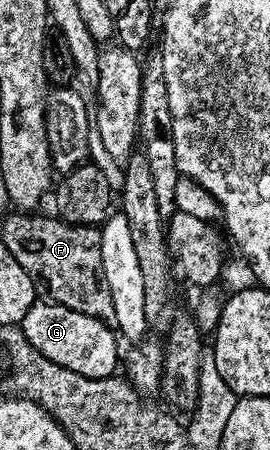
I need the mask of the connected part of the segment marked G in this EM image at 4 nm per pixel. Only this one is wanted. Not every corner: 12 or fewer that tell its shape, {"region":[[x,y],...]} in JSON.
{"region":[[38,300],[18,325],[46,360],[91,378],[121,361],[107,322]]}

